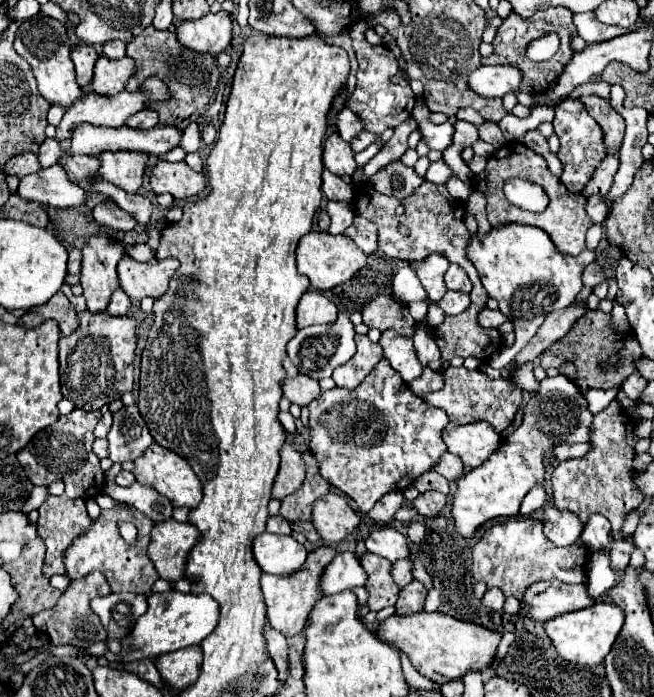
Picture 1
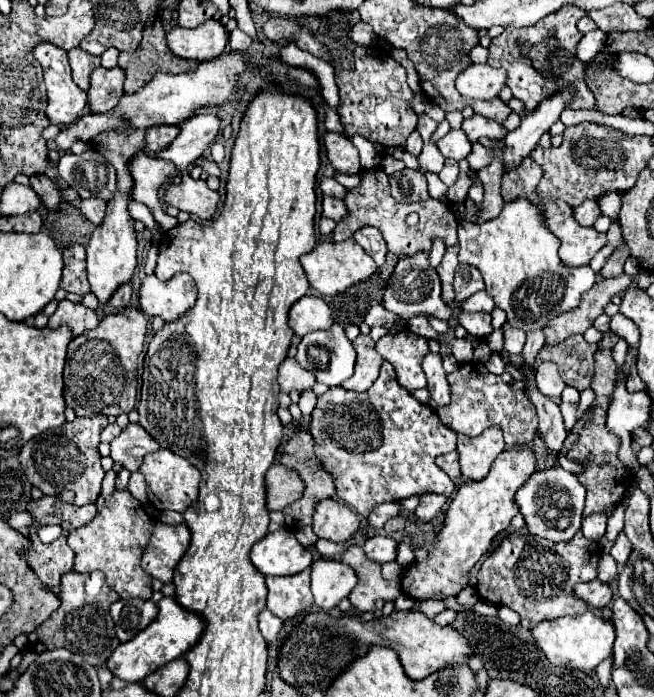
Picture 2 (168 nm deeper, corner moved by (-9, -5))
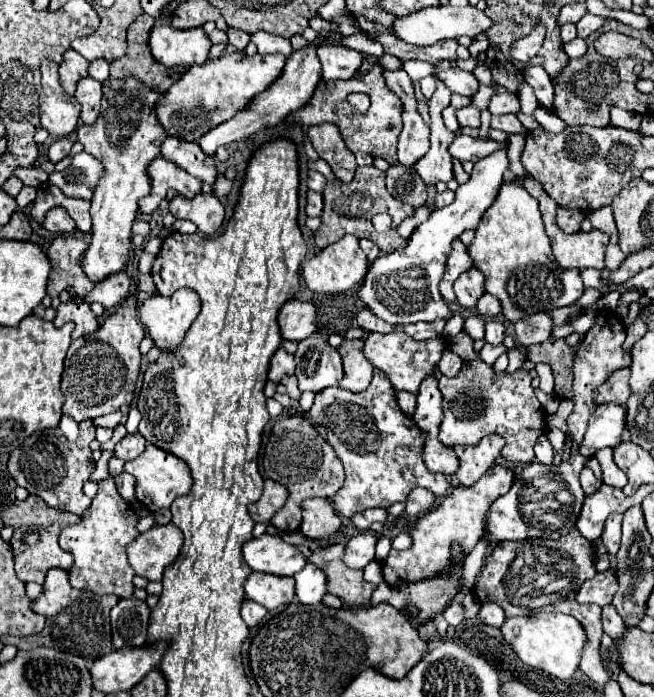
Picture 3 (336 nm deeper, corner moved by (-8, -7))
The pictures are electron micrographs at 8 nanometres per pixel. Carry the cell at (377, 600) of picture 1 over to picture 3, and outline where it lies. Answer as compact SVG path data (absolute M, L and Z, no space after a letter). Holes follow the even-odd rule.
M335 543L329 547L323 547L321 551L315 551L309 561L325 571L329 579L329 593L337 595L345 605L349 607L367 607L371 593L375 591L375 585L367 583L363 579L361 569L349 569L343 563L345 545Z

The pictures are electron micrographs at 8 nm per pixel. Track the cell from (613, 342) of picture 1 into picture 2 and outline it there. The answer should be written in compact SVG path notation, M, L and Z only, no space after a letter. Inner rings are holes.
M574 335L558 345L544 345L538 357L546 361L554 361L560 369L564 383L576 387L578 391L584 391L592 383L596 351L598 345L590 345L584 341L582 335Z

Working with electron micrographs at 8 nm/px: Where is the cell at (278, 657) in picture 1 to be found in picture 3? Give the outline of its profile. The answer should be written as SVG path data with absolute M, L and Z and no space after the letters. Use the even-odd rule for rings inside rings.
M245 599L245 601L243 601L243 607L241 607L241 617L243 617L243 621L245 621L249 627L255 627L255 625L263 623L263 619L267 617L267 609L261 607L261 605L255 603L255 601Z

